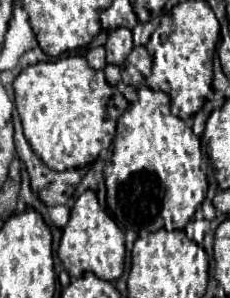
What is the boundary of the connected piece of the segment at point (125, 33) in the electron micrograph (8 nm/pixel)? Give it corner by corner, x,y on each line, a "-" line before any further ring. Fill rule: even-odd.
119,27
109,33
109,39
105,43
107,49
107,63
123,65
129,51
133,49
133,35
127,27

